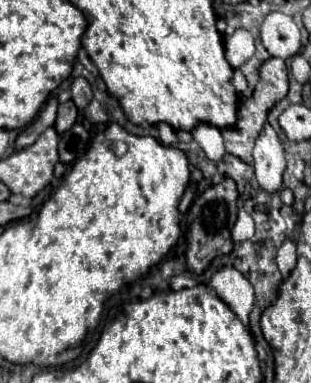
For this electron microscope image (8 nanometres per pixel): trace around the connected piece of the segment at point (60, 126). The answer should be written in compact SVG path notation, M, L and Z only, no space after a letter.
M67 101L67 103L61 103L59 105L59 111L57 111L57 119L55 119L55 131L61 135L65 131L69 131L69 127L73 127L77 119L77 107L73 101Z

